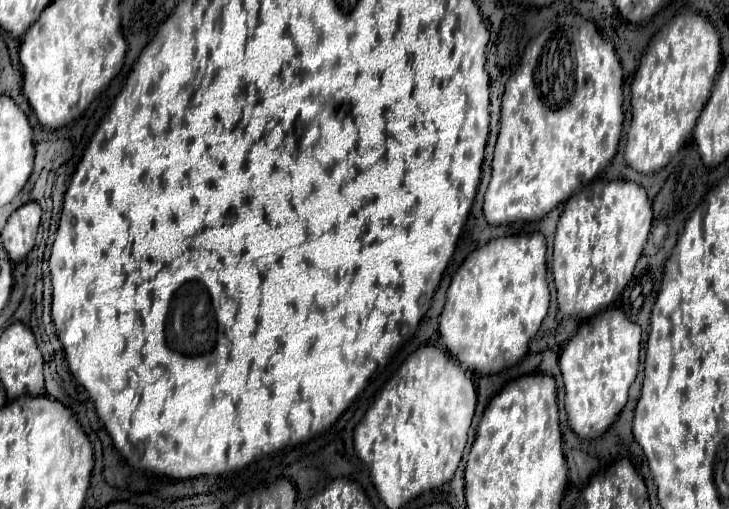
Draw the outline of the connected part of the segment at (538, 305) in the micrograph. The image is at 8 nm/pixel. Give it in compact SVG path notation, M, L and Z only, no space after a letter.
M514 234L498 238L474 250L452 276L446 306L440 314L440 342L446 352L472 374L498 374L514 366L528 350L528 342L536 336L546 312L550 292L546 284L546 240L542 234Z

